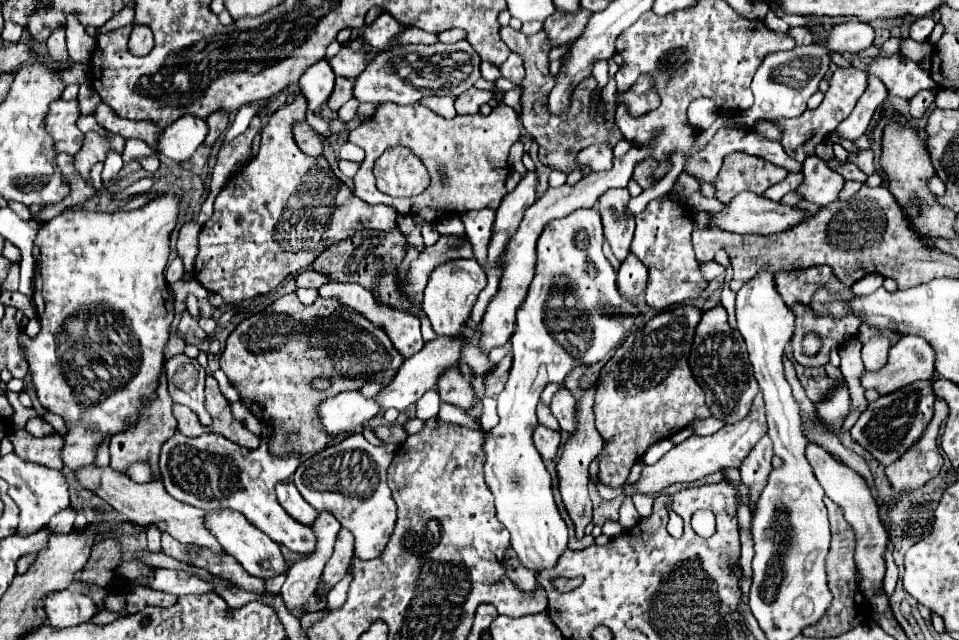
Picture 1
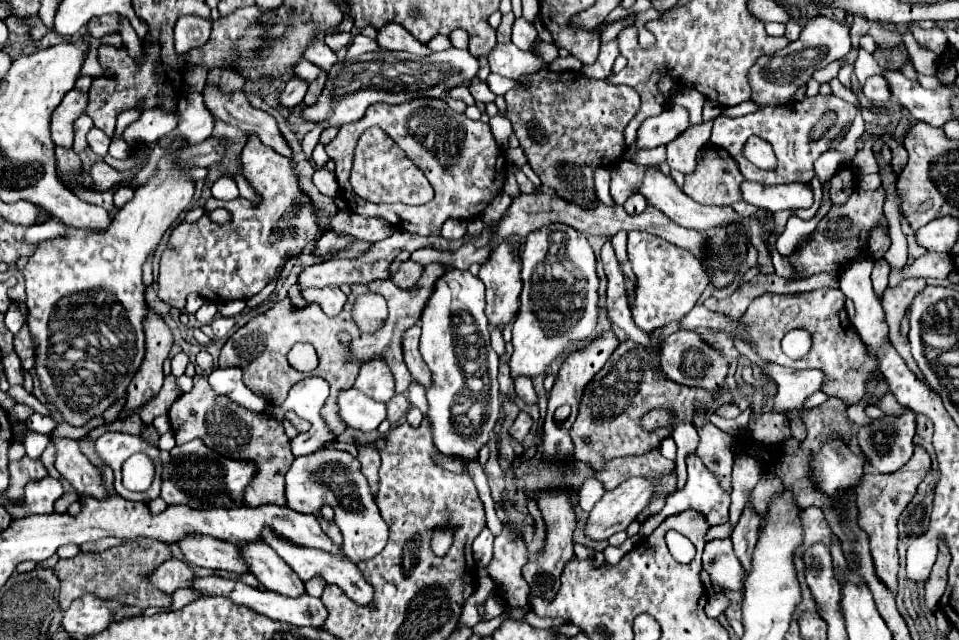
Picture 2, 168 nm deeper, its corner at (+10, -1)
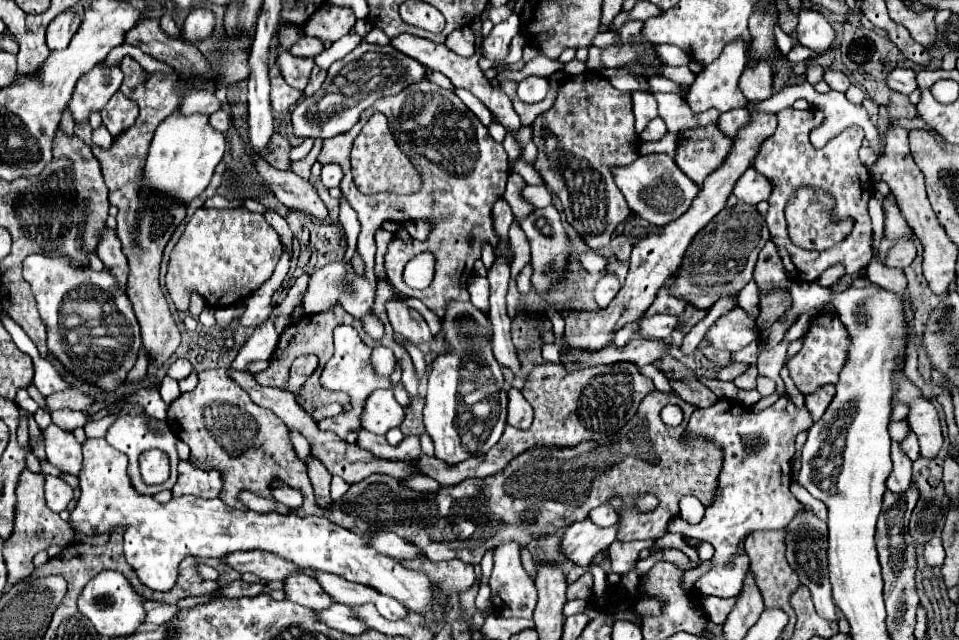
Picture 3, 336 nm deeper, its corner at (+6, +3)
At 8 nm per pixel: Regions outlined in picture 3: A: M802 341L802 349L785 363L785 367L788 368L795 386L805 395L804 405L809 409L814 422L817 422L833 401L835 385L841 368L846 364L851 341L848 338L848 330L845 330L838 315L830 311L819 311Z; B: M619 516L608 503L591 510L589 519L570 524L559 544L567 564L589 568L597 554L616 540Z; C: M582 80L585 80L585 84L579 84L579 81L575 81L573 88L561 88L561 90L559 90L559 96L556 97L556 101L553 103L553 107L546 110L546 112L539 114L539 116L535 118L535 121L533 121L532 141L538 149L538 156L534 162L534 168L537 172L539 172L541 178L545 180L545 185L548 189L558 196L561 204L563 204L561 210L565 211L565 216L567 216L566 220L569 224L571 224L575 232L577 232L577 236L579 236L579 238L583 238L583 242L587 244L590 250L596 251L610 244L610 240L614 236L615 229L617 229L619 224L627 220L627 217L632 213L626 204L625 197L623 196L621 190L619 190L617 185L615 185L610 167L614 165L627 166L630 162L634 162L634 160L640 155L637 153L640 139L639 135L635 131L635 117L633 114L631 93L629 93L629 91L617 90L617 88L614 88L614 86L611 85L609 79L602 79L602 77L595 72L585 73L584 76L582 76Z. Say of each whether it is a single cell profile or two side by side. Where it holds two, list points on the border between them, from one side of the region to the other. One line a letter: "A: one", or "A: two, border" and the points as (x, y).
A: two, border (834, 385), (821, 385), (805, 395)
B: two, border (589, 519), (600, 527), (607, 527), (617, 523)
C: one

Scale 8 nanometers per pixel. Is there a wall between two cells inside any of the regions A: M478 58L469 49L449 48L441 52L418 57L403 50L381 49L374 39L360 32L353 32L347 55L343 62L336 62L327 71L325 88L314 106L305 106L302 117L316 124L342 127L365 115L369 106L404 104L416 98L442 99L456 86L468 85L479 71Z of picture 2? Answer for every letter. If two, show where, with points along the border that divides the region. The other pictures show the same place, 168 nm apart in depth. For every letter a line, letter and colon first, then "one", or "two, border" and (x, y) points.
A: one

